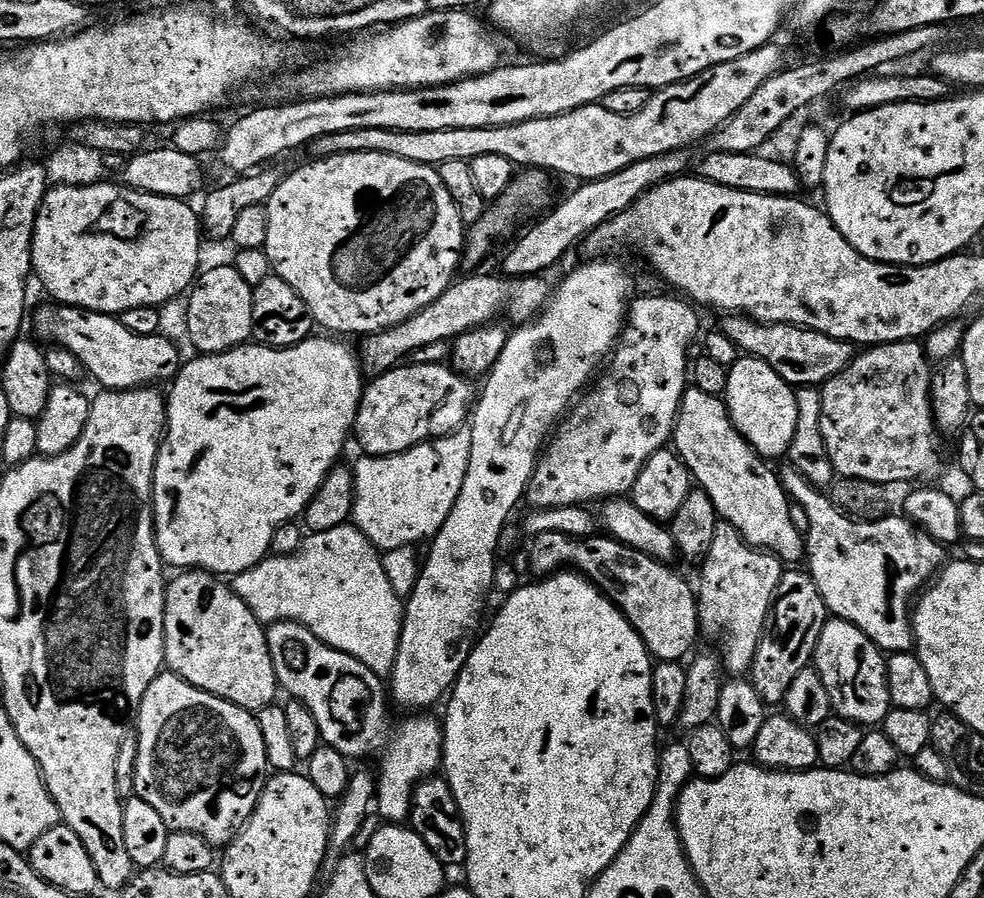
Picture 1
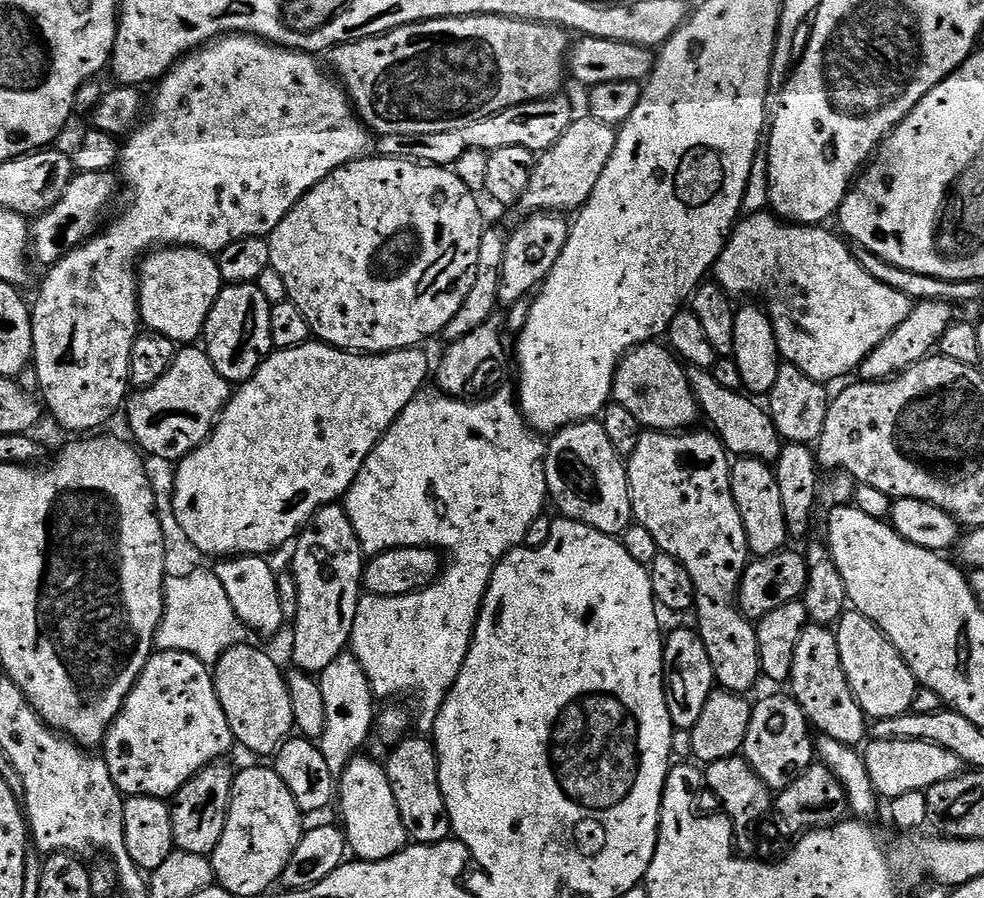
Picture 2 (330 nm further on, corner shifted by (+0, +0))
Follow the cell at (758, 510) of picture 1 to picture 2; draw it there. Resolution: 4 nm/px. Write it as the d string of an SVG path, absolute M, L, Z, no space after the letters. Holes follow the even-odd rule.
M660 342L639 344L637 348L629 350L620 359L619 364L616 366L616 377L612 379L612 394L615 403L620 403L641 424L641 429L676 434L689 426L695 425L692 423L696 419L699 421L702 413L696 405L685 365L663 343L661 344Z

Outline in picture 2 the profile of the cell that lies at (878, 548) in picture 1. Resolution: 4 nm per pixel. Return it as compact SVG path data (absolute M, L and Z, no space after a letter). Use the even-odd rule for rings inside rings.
M689 367L687 374L696 405L700 408L703 419L705 421L708 419L713 424L711 427L715 435L720 437L720 441L724 443L724 449L729 454L736 458L753 456L769 462L775 462L779 458L782 439L778 429L775 428L769 409L763 403L755 404L752 401L755 399L743 391L735 392L718 386L718 382L714 382L711 371Z

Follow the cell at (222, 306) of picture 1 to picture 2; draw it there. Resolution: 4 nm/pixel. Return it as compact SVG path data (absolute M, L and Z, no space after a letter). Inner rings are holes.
M230 284L221 287L218 298L204 323L202 347L222 378L229 382L249 380L267 356L272 355L270 310L262 290L255 284Z

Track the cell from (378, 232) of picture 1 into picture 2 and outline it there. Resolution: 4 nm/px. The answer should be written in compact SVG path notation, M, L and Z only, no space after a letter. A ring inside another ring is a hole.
M373 155L372 160L369 158L361 158L359 160L352 160L348 164L343 164L341 168L335 168L322 182L315 184L306 195L299 200L286 214L286 218L282 218L282 222L278 222L278 226L267 237L268 245L270 246L270 262L274 270L278 270L278 274L282 274L282 282L286 282L286 290L288 291L288 299L292 301L294 306L298 306L302 310L302 314L306 318L306 322L312 328L312 336L317 341L331 344L333 348L343 348L346 352L359 352L361 354L375 354L378 352L399 352L401 348L415 348L423 345L423 340L428 340L431 336L439 337L443 333L444 327L454 318L454 314L458 313L460 307L466 300L467 294L470 293L470 288L474 285L475 268L478 266L478 252L479 246L482 243L482 236L486 229L484 223L484 216L480 213L480 204L477 193L470 191L464 184L463 175L456 176L451 167L437 166L435 164L418 164L415 160L395 160L389 156Z

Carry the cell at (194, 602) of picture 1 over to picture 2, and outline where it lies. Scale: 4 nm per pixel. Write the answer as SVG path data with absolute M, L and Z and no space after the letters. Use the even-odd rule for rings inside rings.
M238 642L228 648L214 664L218 702L237 745L249 748L256 756L271 757L294 732L294 706L290 706L285 673L260 648Z

